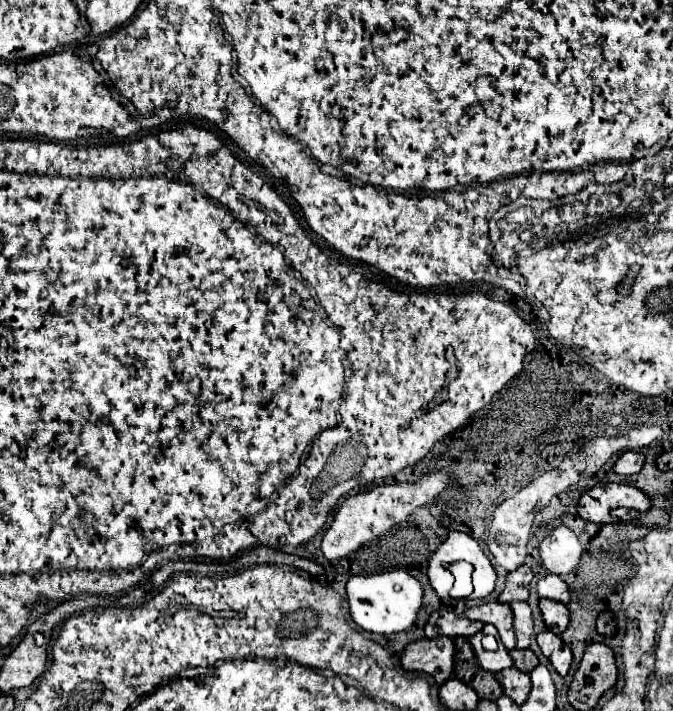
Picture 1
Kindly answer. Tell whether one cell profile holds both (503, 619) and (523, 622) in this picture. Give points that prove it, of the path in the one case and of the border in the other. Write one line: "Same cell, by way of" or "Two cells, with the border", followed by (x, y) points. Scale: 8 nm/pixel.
Two cells, with the border (510, 604), (511, 613), (513, 613), (514, 632), (516, 635), (517, 647)

